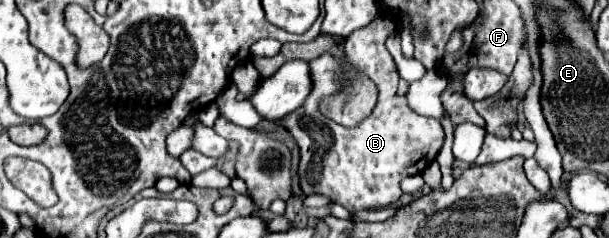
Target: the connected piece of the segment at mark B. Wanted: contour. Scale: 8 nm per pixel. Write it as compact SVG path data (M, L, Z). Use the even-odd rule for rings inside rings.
M389 16L375 18L367 28L353 32L345 40L347 60L365 72L374 82L378 91L377 106L359 126L345 128L329 118L325 118L317 104L339 88L341 70L331 54L323 54L310 62L313 88L301 108L277 120L299 146L299 180L305 196L323 194L331 202L345 206L349 212L357 210L377 210L399 202L403 196L399 182L419 172L419 164L433 162L439 154L445 130L439 120L417 114L409 108L407 96L397 96L400 80L396 64L385 46L387 37L395 30L395 22Z

